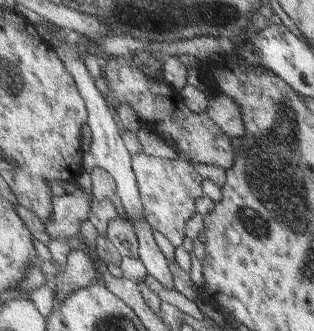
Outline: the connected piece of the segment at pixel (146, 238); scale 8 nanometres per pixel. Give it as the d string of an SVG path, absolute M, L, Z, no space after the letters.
M145 219L132 220L131 226L137 239L138 258L145 265L147 273L156 279L160 285L173 289L173 279L168 261L154 244L152 229L148 222Z

